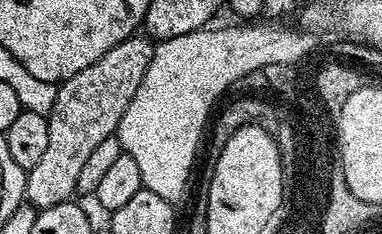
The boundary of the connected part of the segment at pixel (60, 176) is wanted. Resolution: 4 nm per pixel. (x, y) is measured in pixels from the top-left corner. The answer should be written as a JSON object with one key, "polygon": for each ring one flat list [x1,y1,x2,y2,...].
{"polygon":[[137,33,132,38,114,45,114,49,110,49,110,53,106,53,94,65,86,65,82,73,74,73,74,77,65,79,57,86,54,105,47,116,50,138,46,150,38,165,34,165,34,169,26,172,28,180,24,198,33,207,43,209,59,203,67,203,77,194,78,176,82,174,82,168,85,167,91,151,98,145,102,145,102,141,113,138,117,134,122,113,126,113,130,101,134,101,134,93,138,93,138,85,142,85,142,77,146,77,146,69,150,69,153,46,151,38]]}

